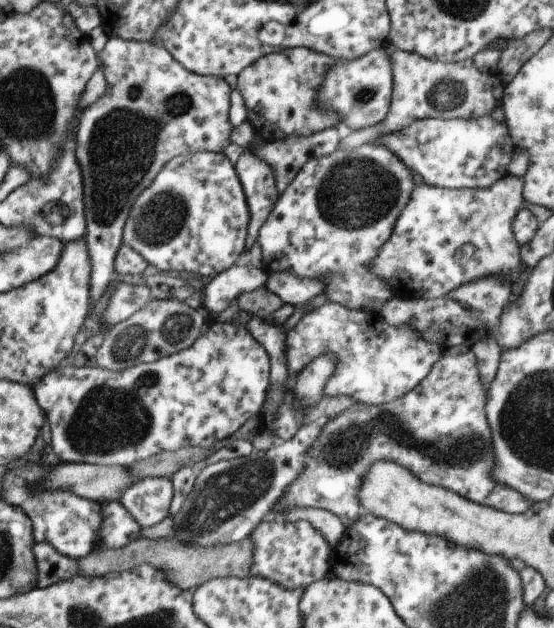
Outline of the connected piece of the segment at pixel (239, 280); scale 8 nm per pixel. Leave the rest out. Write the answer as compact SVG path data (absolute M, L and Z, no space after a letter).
M232 266L206 281L203 305L210 311L211 317L224 311L232 299L238 299L243 294L257 290L265 285L268 275L263 268Z

